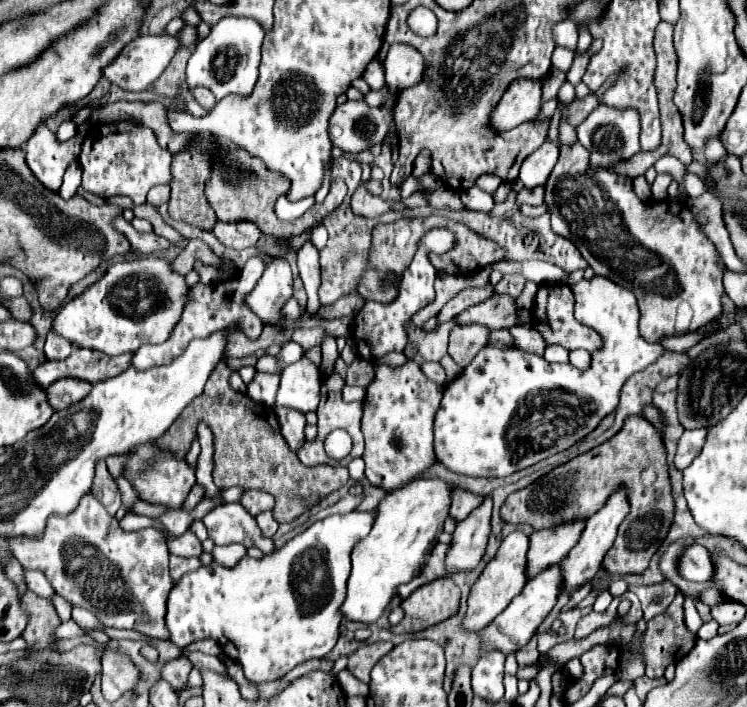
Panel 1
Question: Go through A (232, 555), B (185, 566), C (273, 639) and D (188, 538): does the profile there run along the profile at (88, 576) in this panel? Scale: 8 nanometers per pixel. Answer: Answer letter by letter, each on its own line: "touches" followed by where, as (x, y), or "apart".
A: apart
B: touches (169, 569)
C: touches (165, 612)
D: touches (166, 543)

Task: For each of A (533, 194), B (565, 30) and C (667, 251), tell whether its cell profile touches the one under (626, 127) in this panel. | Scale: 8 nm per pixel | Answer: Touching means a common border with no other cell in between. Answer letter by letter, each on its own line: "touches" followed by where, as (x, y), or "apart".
A: apart
B: apart
C: touches (589, 157)

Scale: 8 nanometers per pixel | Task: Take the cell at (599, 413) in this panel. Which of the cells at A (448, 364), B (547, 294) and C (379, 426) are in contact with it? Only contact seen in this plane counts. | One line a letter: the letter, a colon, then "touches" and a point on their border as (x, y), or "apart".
A: touches (454, 377)
B: touches (584, 323)
C: touches (433, 424)

